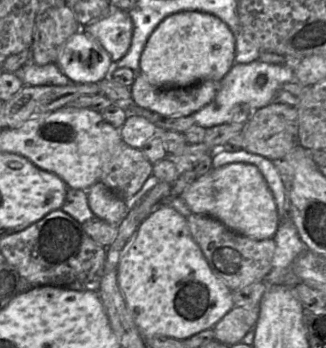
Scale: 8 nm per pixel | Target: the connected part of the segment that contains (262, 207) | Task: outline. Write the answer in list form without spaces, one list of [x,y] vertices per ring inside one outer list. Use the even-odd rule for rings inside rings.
[[[230,163],[211,169],[196,179],[182,194],[192,213],[208,215],[231,231],[253,240],[273,238],[279,225],[279,215],[273,195],[259,169],[247,163]]]

